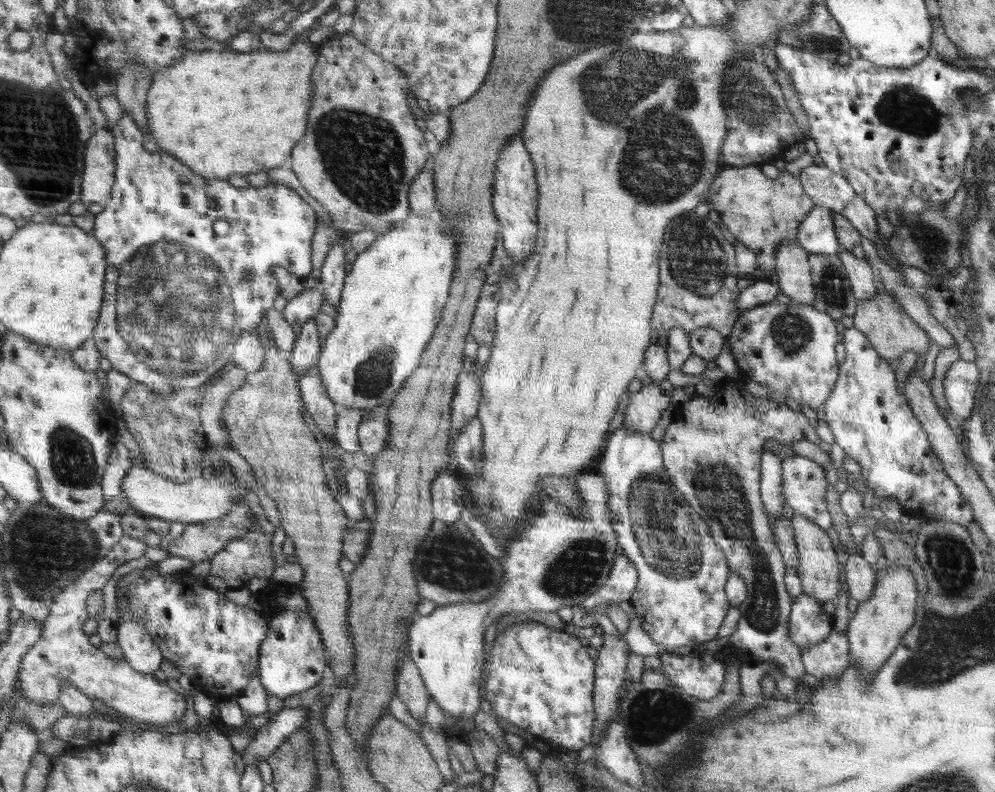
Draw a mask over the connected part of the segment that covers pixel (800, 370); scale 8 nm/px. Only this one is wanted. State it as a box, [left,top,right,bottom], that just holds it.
[725,300,841,412]

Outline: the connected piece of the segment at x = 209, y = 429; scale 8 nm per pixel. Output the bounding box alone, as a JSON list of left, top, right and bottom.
[201,368,247,446]

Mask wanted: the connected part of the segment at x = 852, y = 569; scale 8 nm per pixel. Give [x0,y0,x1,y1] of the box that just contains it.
[845,554,877,604]

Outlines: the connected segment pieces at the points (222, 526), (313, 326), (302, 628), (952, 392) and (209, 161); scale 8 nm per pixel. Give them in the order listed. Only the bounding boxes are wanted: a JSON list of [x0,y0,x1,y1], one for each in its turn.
[[169,504,251,564],[287,320,323,384],[259,612,329,700],[943,360,979,420],[147,42,319,180]]

